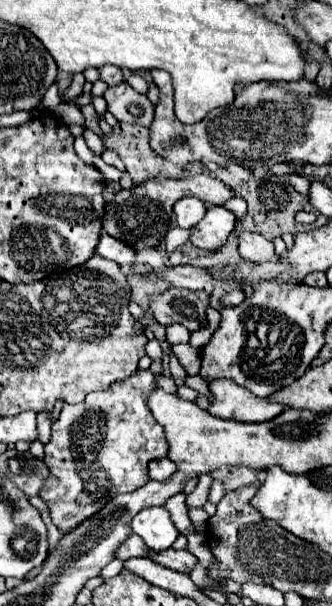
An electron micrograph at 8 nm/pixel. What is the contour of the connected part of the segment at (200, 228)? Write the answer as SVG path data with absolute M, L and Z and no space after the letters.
M208 207L204 219L192 227L190 241L200 249L220 249L236 225L236 217L226 207Z

